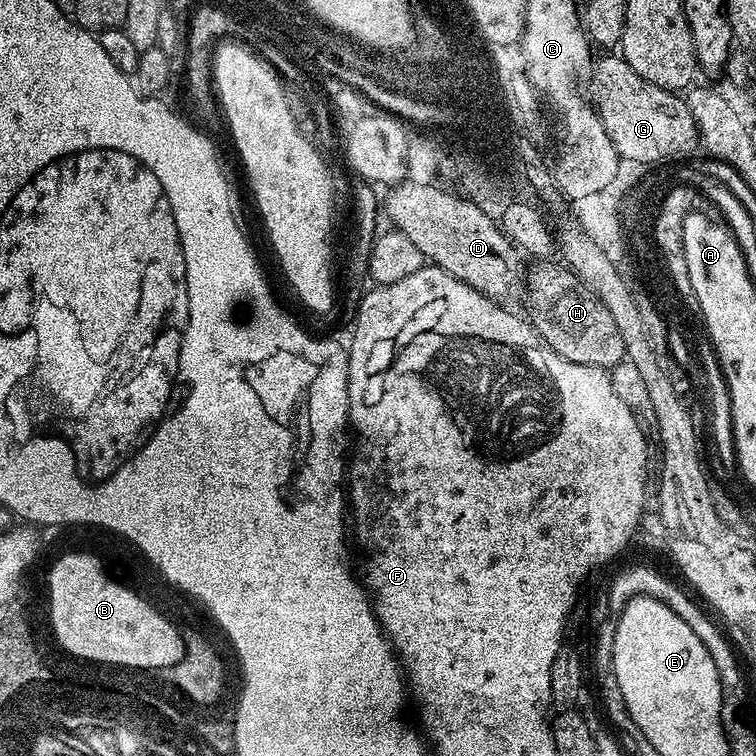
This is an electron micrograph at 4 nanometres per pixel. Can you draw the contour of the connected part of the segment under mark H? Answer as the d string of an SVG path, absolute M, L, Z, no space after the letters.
M540 262L536 265L537 268L531 267L526 274L525 293L530 310L528 316L548 348L567 361L577 362L579 365L596 365L605 370L610 370L622 362L626 356L625 342L620 342L619 326L602 300L566 266L554 270L554 262Z

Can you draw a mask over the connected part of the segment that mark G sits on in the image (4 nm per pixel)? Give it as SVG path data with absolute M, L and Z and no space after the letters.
M619 55L604 56L599 60L600 57L590 68L590 100L600 113L602 126L606 126L606 134L610 134L610 142L614 142L614 150L621 161L660 166L664 164L663 160L680 160L698 148L700 134L683 95L646 82L646 78L634 74Z

